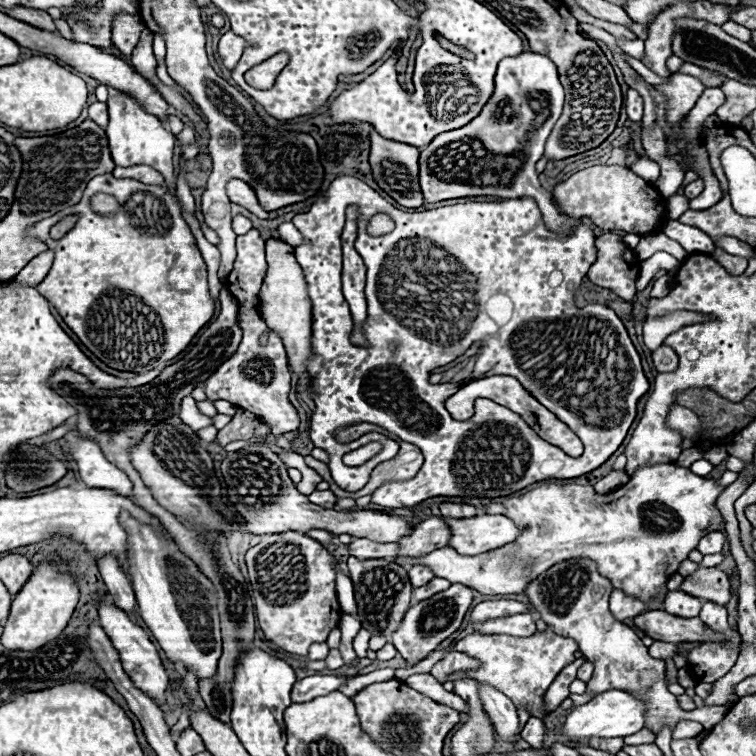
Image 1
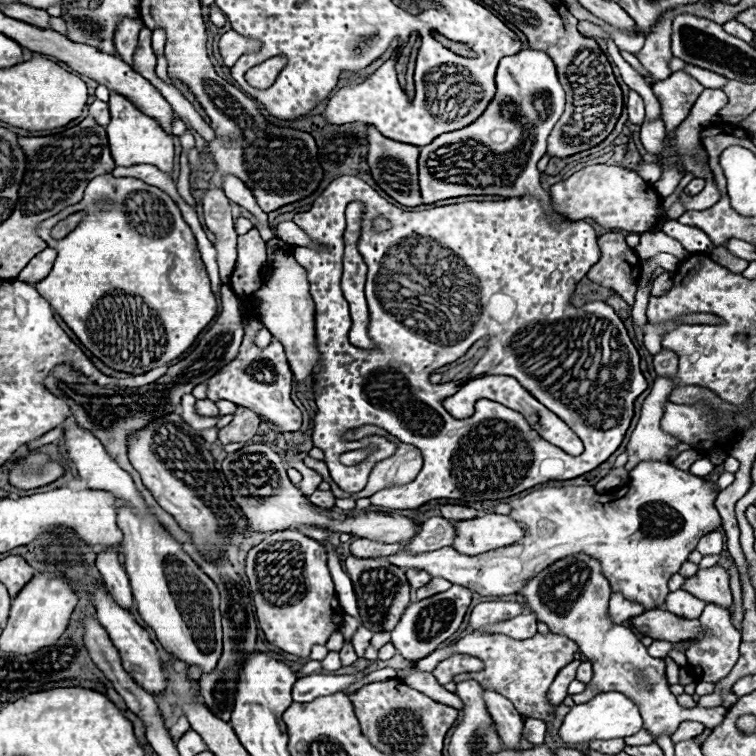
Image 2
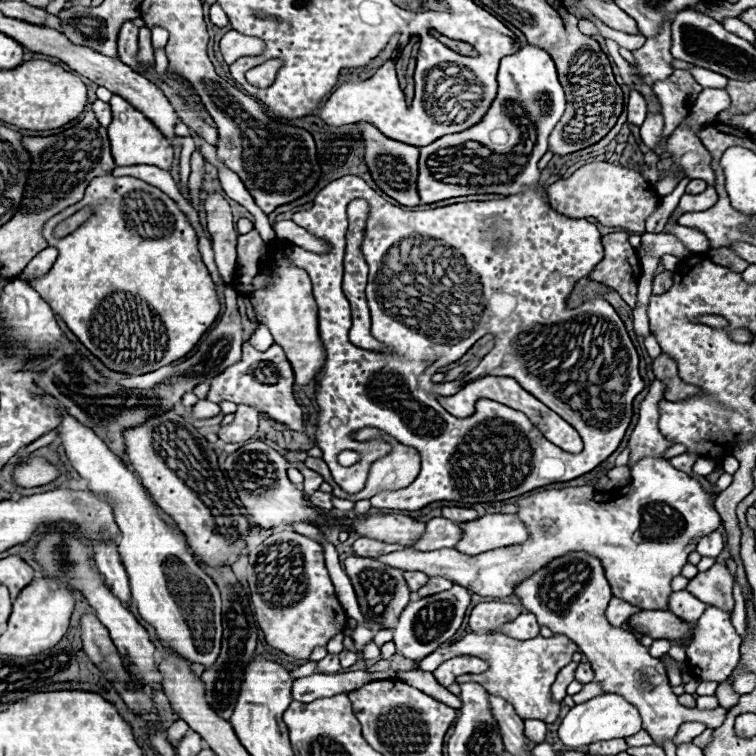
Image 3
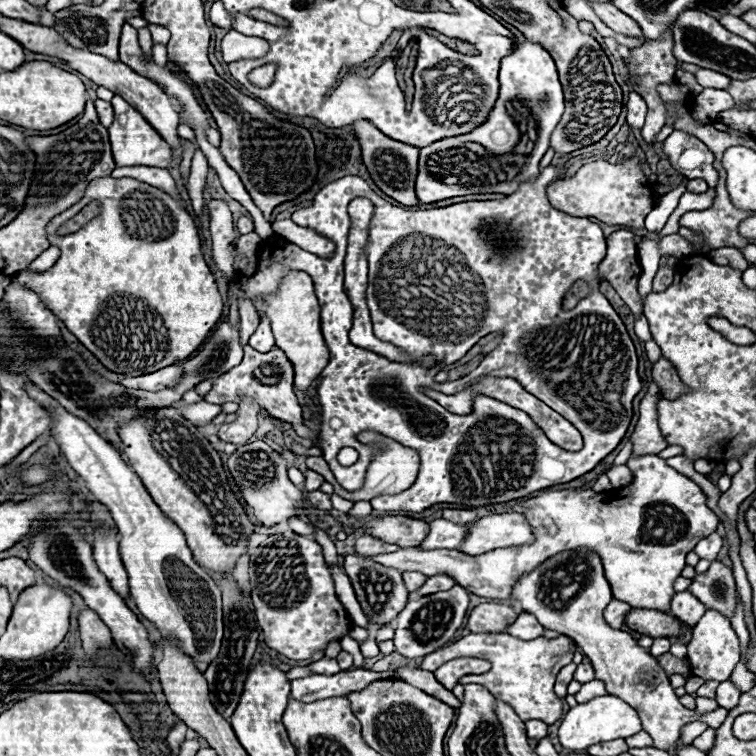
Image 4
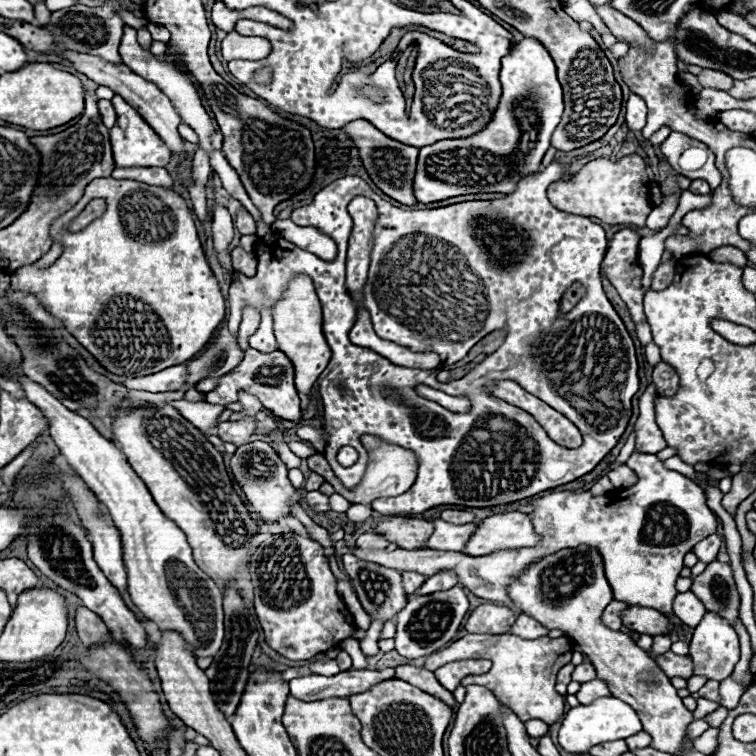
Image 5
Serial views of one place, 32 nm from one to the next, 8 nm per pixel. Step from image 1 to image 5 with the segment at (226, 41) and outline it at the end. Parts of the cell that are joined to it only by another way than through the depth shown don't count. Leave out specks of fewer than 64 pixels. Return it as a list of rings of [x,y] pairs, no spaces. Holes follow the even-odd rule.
[[[230,32],[222,40],[222,56],[226,62],[230,60],[262,60],[270,54],[270,42],[258,36],[240,36],[238,32]]]

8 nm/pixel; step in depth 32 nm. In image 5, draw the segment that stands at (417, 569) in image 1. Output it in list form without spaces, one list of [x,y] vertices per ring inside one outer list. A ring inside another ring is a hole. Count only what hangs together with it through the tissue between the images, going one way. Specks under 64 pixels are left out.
[[[402,572],[402,586],[404,586],[404,592],[406,594],[416,592],[424,584],[424,580],[426,580],[424,574],[418,574],[418,572]]]

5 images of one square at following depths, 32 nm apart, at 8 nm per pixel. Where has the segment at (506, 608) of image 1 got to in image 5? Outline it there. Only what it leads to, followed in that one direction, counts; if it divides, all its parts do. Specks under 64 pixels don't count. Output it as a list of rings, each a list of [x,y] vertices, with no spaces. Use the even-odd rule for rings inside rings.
[[[482,604],[470,612],[464,628],[470,634],[506,634],[508,626],[512,626],[514,620],[516,616],[508,608],[496,604]]]

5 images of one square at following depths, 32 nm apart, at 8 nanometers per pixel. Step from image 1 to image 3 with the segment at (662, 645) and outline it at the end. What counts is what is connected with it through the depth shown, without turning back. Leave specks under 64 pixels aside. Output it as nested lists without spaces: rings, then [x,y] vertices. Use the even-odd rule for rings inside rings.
[[[658,638],[658,640],[654,640],[654,644],[650,646],[650,654],[652,654],[654,658],[660,658],[660,656],[668,654],[670,646],[672,646],[672,644],[670,644],[668,640],[664,640],[664,638]]]

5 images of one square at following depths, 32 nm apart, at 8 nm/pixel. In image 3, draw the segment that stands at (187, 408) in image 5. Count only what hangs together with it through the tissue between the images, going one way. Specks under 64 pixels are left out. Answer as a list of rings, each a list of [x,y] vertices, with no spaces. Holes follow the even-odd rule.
[[[198,400],[192,408],[190,408],[190,416],[194,420],[208,420],[208,418],[214,418],[220,414],[220,406],[214,404],[214,402],[208,402],[208,400]]]

